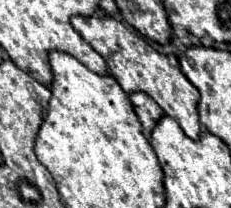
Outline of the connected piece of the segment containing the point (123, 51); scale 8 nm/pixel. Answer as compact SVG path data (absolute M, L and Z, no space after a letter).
M73 16L71 24L91 44L91 48L105 58L109 66L109 74L121 84L121 88L127 94L131 92L149 94L163 108L167 116L179 122L185 136L189 136L191 140L199 140L201 136L201 124L197 116L199 90L185 78L185 74L179 68L171 66L165 54L159 54L155 48L151 48L145 42L145 38L139 36L135 28L129 28L111 16L103 16L103 18L101 16L91 16L91 18Z

